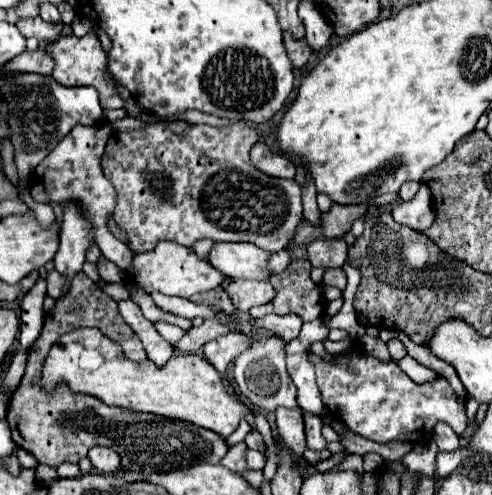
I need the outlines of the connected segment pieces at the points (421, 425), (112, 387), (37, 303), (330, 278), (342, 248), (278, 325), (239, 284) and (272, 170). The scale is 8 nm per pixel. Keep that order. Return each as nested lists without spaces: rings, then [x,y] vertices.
[[[350,349],[348,353],[336,355],[338,361],[334,363],[326,363],[316,355],[310,355],[312,363],[316,367],[316,375],[318,375],[318,387],[322,393],[322,401],[324,405],[330,409],[330,413],[338,419],[344,419],[344,423],[350,427],[350,431],[354,431],[356,435],[362,435],[366,439],[372,441],[428,441],[432,435],[432,429],[436,425],[436,421],[446,421],[458,435],[464,433],[466,429],[466,411],[464,411],[464,403],[456,403],[456,395],[454,393],[434,393],[430,389],[430,385],[416,385],[406,373],[400,371],[400,367],[390,361],[390,363],[380,363],[378,359],[362,353],[360,349]]]
[[[74,329],[62,335],[50,349],[44,363],[42,385],[46,391],[52,391],[62,379],[72,391],[94,395],[108,405],[188,421],[216,431],[224,439],[238,429],[240,421],[246,419],[246,413],[250,411],[244,401],[230,395],[222,375],[206,361],[206,357],[198,353],[180,353],[158,369],[150,359],[140,363],[126,359],[120,345],[104,337],[98,329]]]
[[[38,279],[38,283],[22,299],[20,345],[24,349],[28,349],[40,335],[40,329],[44,323],[44,309],[42,309],[44,297],[46,297],[46,283],[44,283],[44,279]]]
[[[328,269],[324,275],[324,285],[332,285],[332,287],[338,287],[340,291],[344,291],[346,289],[344,269]]]
[[[316,239],[308,245],[308,259],[314,267],[342,267],[348,245],[344,239]]]
[[[268,315],[268,317],[250,317],[250,327],[254,331],[268,331],[278,337],[282,337],[286,343],[298,337],[302,321],[298,315]]]
[[[236,279],[230,281],[226,287],[228,297],[232,299],[236,311],[250,311],[256,305],[264,305],[274,299],[276,291],[270,281],[244,281]]]
[[[256,143],[250,151],[252,165],[270,175],[270,177],[280,177],[280,179],[294,179],[296,177],[296,167],[290,159],[284,159],[278,153],[272,153],[264,143]]]

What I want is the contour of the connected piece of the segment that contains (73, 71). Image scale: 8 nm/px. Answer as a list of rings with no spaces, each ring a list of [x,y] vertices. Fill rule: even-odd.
[[[94,31],[86,33],[84,37],[60,37],[58,43],[54,43],[52,47],[48,47],[48,53],[52,55],[52,59],[56,61],[54,73],[52,77],[66,87],[76,87],[76,85],[90,85],[98,91],[100,95],[100,105],[104,109],[118,109],[124,107],[124,99],[120,97],[120,91],[116,89],[114,81],[108,77],[108,55],[100,45],[100,39]]]

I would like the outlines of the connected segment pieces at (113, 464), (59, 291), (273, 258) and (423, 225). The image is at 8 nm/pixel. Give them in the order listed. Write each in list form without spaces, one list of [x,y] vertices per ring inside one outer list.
[[[92,447],[88,453],[92,465],[100,473],[114,473],[120,467],[120,457],[116,451],[106,447]]]
[[[56,271],[48,273],[48,295],[52,299],[64,297],[64,293],[68,293],[68,289],[70,289],[70,281],[66,281],[62,275],[56,275]]]
[[[284,249],[270,255],[270,269],[274,273],[282,273],[292,263],[292,249]]]
[[[420,185],[420,191],[416,193],[416,197],[412,201],[402,201],[402,203],[394,203],[392,207],[392,217],[400,223],[400,225],[408,225],[416,231],[426,231],[436,215],[432,209],[432,193],[428,189],[428,185]]]

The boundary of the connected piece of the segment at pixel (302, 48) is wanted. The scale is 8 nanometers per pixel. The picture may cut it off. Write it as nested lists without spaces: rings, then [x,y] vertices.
[[[284,33],[284,43],[286,43],[286,49],[288,49],[288,55],[294,63],[294,67],[304,67],[310,59],[310,55],[314,53],[312,49],[308,49],[308,43],[304,43],[302,39],[294,39],[290,33]]]

